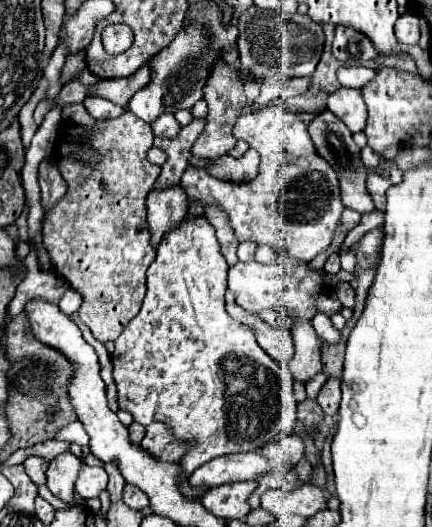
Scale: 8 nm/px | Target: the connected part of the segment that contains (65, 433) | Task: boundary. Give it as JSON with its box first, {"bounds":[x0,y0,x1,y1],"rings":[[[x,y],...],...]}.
{"bounds":[54,421,88,447],"rings":[[[74,421],[74,423],[66,425],[66,427],[62,427],[62,429],[54,435],[54,439],[56,439],[56,441],[74,441],[74,443],[78,443],[78,445],[82,445],[82,447],[88,445],[88,433],[86,433],[84,427],[80,425],[80,421]]]}

